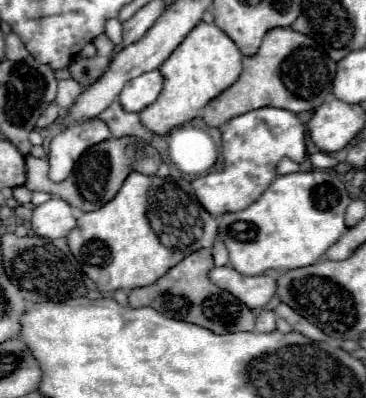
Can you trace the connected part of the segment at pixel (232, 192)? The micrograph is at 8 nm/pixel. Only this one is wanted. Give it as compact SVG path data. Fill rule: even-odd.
M262 107L248 111L224 123L222 127L222 155L224 169L220 173L208 173L192 181L194 193L202 207L212 215L224 215L230 211L240 211L258 201L258 197L276 179L276 167L280 159L288 157L302 163L306 157L304 145L304 125L294 113L276 107Z

